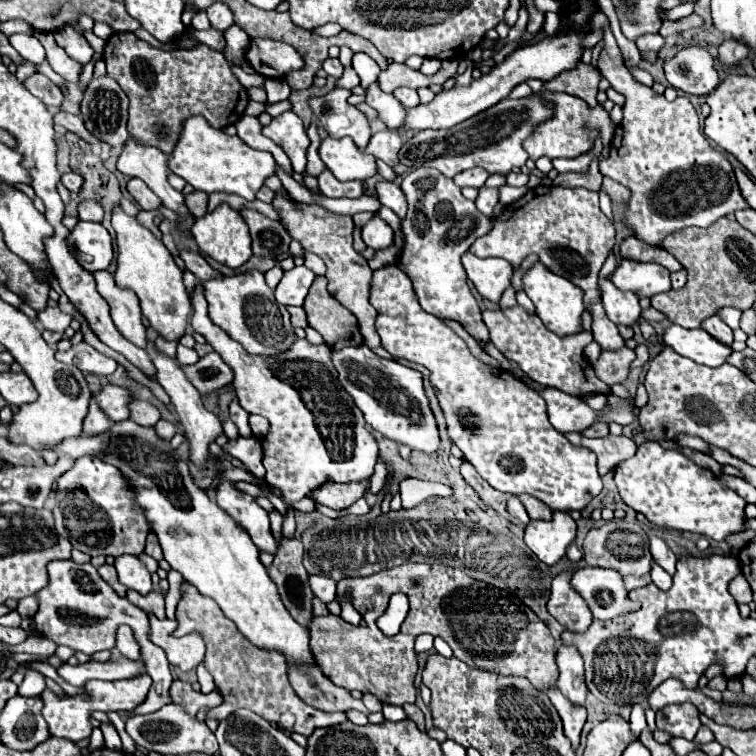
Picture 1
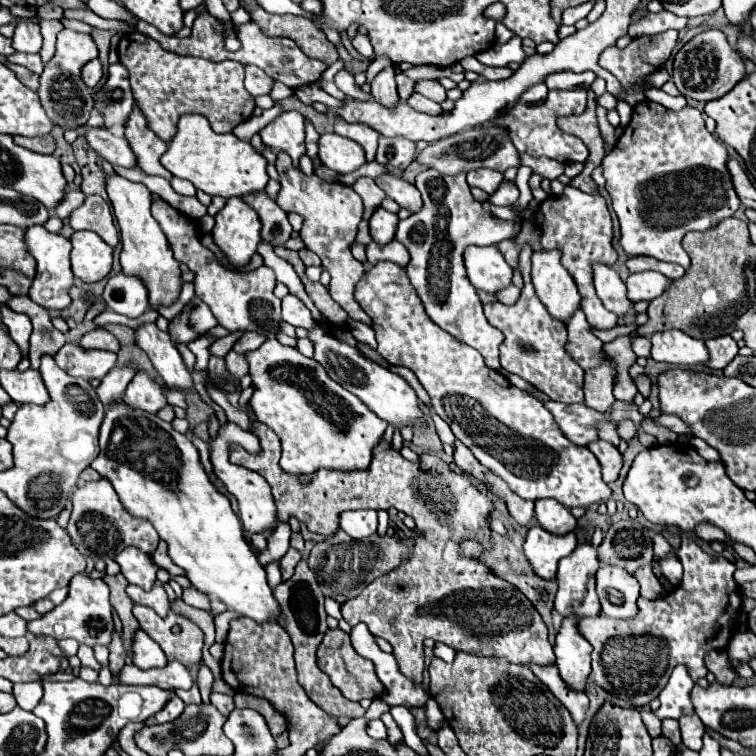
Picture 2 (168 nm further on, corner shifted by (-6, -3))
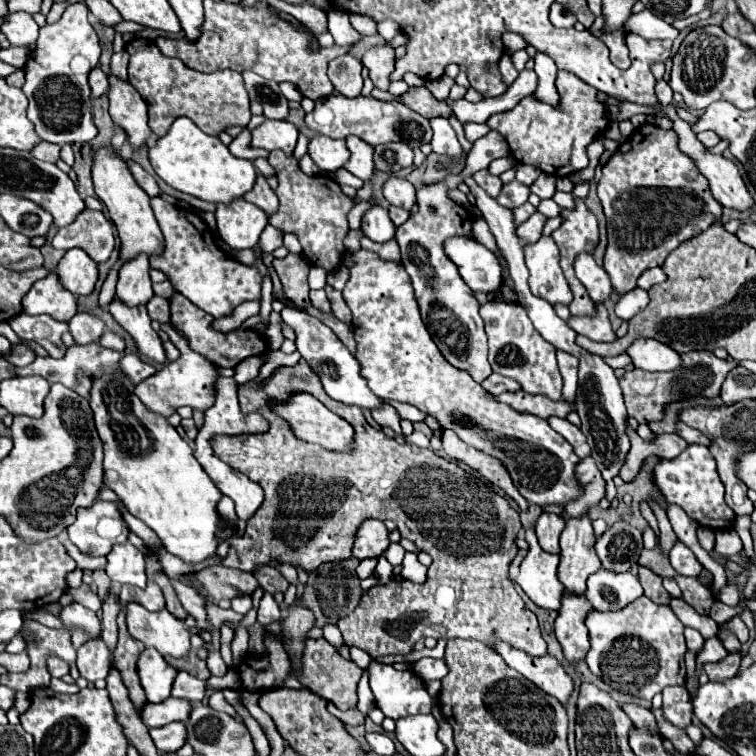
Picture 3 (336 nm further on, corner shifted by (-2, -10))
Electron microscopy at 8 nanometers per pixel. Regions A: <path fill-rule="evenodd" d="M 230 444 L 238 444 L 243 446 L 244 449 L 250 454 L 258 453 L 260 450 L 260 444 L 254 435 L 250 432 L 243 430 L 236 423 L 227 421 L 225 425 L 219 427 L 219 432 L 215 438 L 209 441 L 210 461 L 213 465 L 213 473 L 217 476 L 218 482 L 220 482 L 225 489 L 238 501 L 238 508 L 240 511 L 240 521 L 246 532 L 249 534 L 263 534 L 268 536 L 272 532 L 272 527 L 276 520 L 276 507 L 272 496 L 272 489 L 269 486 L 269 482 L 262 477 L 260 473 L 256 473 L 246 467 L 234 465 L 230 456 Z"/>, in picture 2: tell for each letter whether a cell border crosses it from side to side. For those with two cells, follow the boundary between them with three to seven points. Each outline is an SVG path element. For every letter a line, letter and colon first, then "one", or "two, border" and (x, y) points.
A: one

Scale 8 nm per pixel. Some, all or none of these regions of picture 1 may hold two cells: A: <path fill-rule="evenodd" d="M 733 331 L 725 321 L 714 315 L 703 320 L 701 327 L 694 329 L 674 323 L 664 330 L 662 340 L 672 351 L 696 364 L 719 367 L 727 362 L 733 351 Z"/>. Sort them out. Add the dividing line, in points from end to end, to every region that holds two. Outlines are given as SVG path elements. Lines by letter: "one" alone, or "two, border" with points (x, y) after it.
A: two, border (700, 327), (713, 337), (730, 345)

